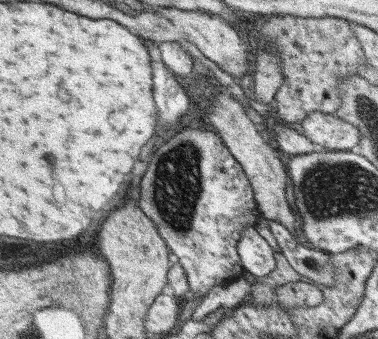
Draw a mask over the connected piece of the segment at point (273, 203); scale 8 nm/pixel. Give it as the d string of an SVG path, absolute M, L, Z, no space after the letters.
M223 88L220 93L216 93L210 98L211 104L205 110L206 119L212 121L212 126L222 136L225 144L234 154L234 158L240 163L243 170L254 189L255 201L258 205L260 217L277 221L281 223L287 230L294 231L292 225L296 221L296 217L292 215L286 199L284 199L284 187L286 187L286 171L284 165L280 163L280 159L276 159L272 147L268 143L264 143L264 139L260 137L260 133L256 131L254 123L246 117L244 107L238 103L238 99L234 99L230 93Z

